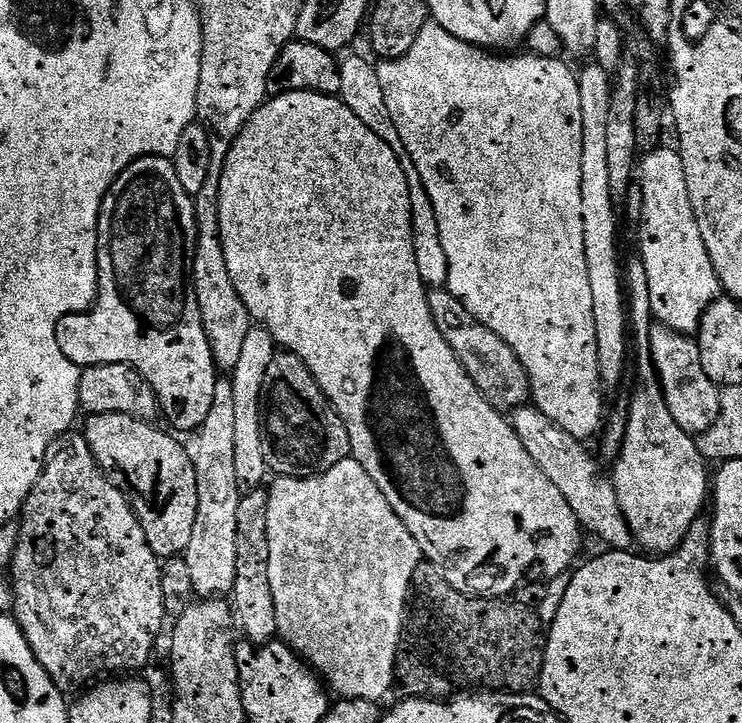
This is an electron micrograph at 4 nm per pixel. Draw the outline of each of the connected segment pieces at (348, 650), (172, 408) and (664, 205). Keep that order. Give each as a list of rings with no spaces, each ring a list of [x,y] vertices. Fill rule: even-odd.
[[[357,460],[338,462],[334,470],[326,470],[324,476],[311,476],[305,480],[281,476],[271,481],[268,488],[270,510],[266,510],[266,534],[270,538],[270,590],[274,593],[274,614],[278,618],[278,636],[301,660],[307,662],[322,677],[323,683],[340,698],[349,700],[383,701],[383,696],[394,688],[396,675],[396,651],[400,645],[400,631],[404,629],[404,617],[408,606],[408,594],[412,587],[412,575],[421,564],[418,542],[406,530],[402,518],[394,514],[390,502],[378,490],[378,486],[362,470]]]
[[[151,155],[136,160],[116,179],[114,186],[108,191],[108,197],[104,199],[104,205],[100,211],[98,258],[96,259],[100,291],[96,294],[96,302],[86,312],[72,312],[66,318],[62,318],[56,327],[58,346],[62,346],[62,354],[66,354],[66,358],[70,358],[70,362],[74,362],[82,370],[93,368],[99,364],[129,364],[152,387],[158,401],[159,411],[173,424],[171,427],[177,433],[189,432],[189,434],[195,433],[202,426],[202,422],[206,422],[206,414],[210,414],[210,406],[214,402],[214,386],[218,379],[218,369],[212,357],[210,342],[206,338],[202,310],[198,306],[198,298],[192,281],[195,253],[196,205],[193,197],[188,196],[186,190],[182,190],[182,182],[178,182],[178,174],[174,170],[171,159],[167,156]]]
[[[661,146],[649,151],[638,168],[639,179],[644,179],[638,184],[638,190],[640,186],[640,192],[644,195],[644,221],[640,224],[639,259],[646,266],[646,278],[650,282],[653,317],[659,323],[681,334],[696,334],[699,333],[702,316],[721,295],[722,289],[718,274],[710,262],[710,254],[706,254],[706,242],[702,242],[702,234],[698,230],[698,222],[690,206],[682,158],[675,147],[668,147]]]

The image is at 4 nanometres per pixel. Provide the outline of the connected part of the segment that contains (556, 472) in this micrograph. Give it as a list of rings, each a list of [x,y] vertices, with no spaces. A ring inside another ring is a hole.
[[[525,406],[511,413],[512,429],[518,434],[522,446],[526,446],[526,454],[534,458],[538,470],[558,486],[558,491],[566,502],[570,502],[570,510],[578,518],[581,529],[588,532],[612,550],[628,550],[633,547],[632,531],[622,514],[622,506],[618,502],[616,487],[607,475],[600,473],[596,460],[587,452],[585,445],[575,440],[566,430],[562,430],[550,418],[546,418],[535,406]]]

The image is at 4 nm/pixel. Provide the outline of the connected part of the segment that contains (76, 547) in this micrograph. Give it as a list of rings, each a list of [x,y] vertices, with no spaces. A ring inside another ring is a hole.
[[[83,435],[71,436],[49,455],[43,474],[26,498],[18,520],[18,546],[10,565],[14,586],[11,615],[34,650],[36,661],[65,694],[91,685],[103,672],[132,674],[135,668],[146,667],[166,623],[161,557],[150,550],[125,489],[115,488],[108,481],[111,479],[97,464]]]

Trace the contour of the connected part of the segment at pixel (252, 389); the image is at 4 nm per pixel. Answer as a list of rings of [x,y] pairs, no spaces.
[[[254,326],[246,334],[238,366],[230,374],[234,390],[234,415],[236,428],[235,464],[238,482],[248,490],[261,487],[269,479],[266,454],[262,454],[262,434],[260,433],[260,409],[266,382],[266,370],[278,351],[276,339],[266,329]]]

